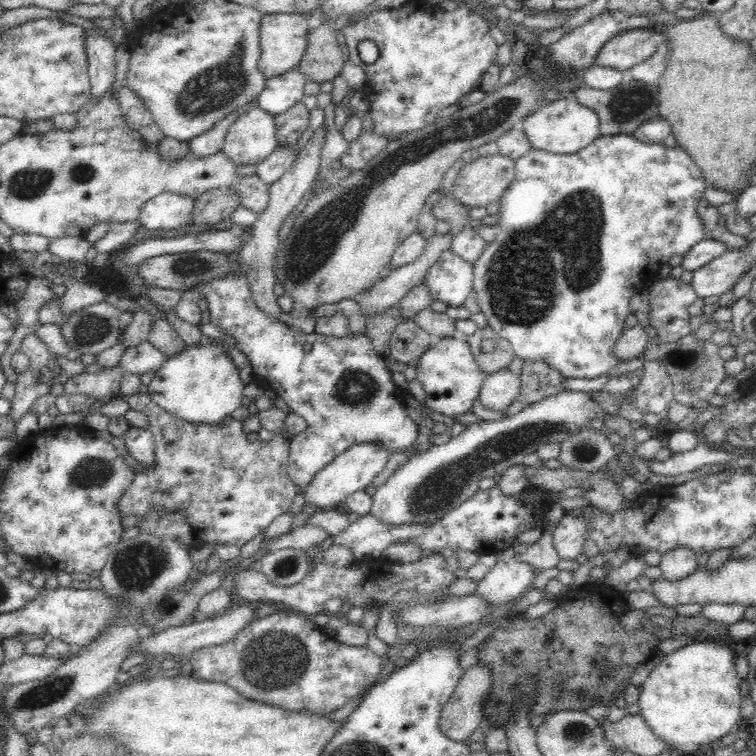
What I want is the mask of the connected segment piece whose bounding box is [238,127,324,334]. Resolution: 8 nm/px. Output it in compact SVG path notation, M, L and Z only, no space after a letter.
M318 127L310 135L310 140L306 143L304 150L298 153L293 165L276 182L272 182L268 186L268 206L258 213L256 222L250 227L250 238L246 240L238 252L246 270L247 281L256 302L257 310L265 311L272 316L272 319L282 321L286 325L294 327L294 330L302 331L304 334L315 331L316 317L314 317L314 310L299 309L299 316L297 316L297 312L281 312L278 304L276 304L276 293L274 291L276 284L275 254L279 247L279 230L284 224L284 220L300 204L300 200L310 188L310 184L312 184L312 180L318 172L322 142L324 142L324 127Z

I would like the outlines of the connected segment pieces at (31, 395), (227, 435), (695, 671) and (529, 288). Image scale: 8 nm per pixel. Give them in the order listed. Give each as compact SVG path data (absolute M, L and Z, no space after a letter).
M34 368L18 376L15 384L15 395L10 401L10 410L6 417L14 421L14 425L28 412L28 406L42 394L49 392L49 383L36 380Z
M136 393L132 394L132 396L123 397L128 402L130 409L146 415L149 430L152 432L155 443L154 466L145 466L145 464L138 462L138 468L132 469L134 471L134 478L132 478L128 490L116 500L116 509L118 509L120 518L136 516L138 523L134 527L137 527L138 534L148 534L164 537L164 539L172 539L172 541L178 541L190 549L199 548L204 543L228 543L240 547L245 542L248 542L248 540L252 540L261 530L266 529L274 518L278 518L280 514L291 510L292 499L294 498L294 494L296 494L296 484L288 476L287 466L289 465L290 442L286 438L275 434L270 442L250 442L250 438L247 438L247 434L243 430L242 421L238 421L234 417L224 417L221 423L213 424L214 426L209 426L208 424L199 425L178 419L174 415L162 410L147 393Z
M700 639L689 641L688 644L672 650L668 654L661 654L655 667L640 688L638 704L640 714L646 724L672 748L682 752L696 752L707 742L714 742L722 736L732 732L740 716L740 681L735 667L736 649L730 645L728 639L713 640Z
M614 134L614 135L599 135L594 138L590 144L586 144L584 148L578 150L574 154L554 154L546 150L530 149L526 154L523 154L518 160L515 160L515 177L510 183L510 186L506 189L506 192L502 194L499 200L499 207L497 215L499 218L497 231L495 233L494 242L488 243L485 249L482 251L480 258L473 264L473 292L478 298L478 305L481 312L486 316L487 325L489 325L500 338L505 339L513 350L513 354L522 359L523 361L544 362L552 370L556 370L559 374L566 379L597 379L608 375L613 369L616 369L622 362L620 359L614 357L613 348L616 346L616 342L622 338L625 328L625 320L630 311L630 300L632 298L633 291L643 290L643 286L646 286L646 275L649 273L654 274L661 265L669 262L670 258L674 255L684 256L690 248L697 244L698 241L709 238L707 230L704 228L704 223L701 221L700 215L697 211L698 202L703 199L704 190L708 188L706 179L702 176L702 171L698 168L695 160L686 152L681 146L677 144L673 147L667 147L662 142L640 142L637 138L634 138L633 134Z

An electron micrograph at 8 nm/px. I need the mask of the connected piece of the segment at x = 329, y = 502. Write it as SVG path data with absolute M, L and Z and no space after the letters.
M366 442L353 445L349 450L334 458L316 474L307 487L304 487L305 501L320 508L330 508L353 492L365 490L366 486L370 486L372 480L384 470L391 455L392 451L388 447L378 445L378 443Z

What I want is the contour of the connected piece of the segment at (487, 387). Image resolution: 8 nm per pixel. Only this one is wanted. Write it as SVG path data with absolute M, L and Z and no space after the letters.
M503 369L486 375L480 386L479 401L494 412L504 410L516 400L520 392L520 378L518 374L512 374L510 370Z

